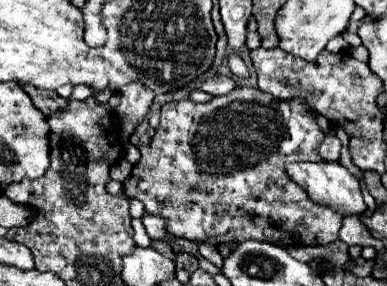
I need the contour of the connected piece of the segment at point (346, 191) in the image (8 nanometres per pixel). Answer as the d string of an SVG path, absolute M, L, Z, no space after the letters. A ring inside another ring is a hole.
M296 162L296 164L286 164L286 174L298 184L302 186L310 200L322 206L330 206L334 210L338 210L344 216L352 216L352 214L364 214L366 212L366 204L362 198L362 188L356 176L352 176L342 164L338 162Z

